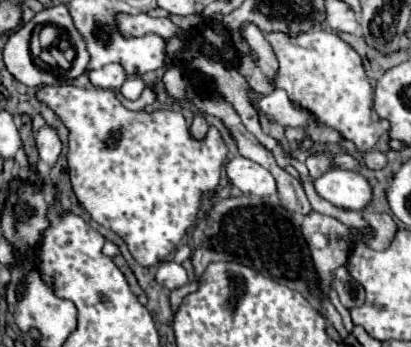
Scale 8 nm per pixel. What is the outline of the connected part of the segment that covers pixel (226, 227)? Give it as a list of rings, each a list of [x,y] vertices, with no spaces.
[[[248,194],[236,198],[234,196],[224,198],[218,204],[214,204],[212,210],[202,220],[198,220],[192,232],[192,242],[194,242],[194,252],[192,252],[194,282],[172,290],[170,304],[174,312],[182,304],[184,296],[196,292],[204,268],[210,262],[218,262],[218,260],[232,260],[244,264],[260,272],[262,276],[276,280],[278,284],[302,292],[308,300],[320,300],[320,290],[316,286],[316,270],[312,266],[308,244],[300,232],[300,220],[294,218],[294,214],[282,208],[280,204],[272,206],[266,204],[262,198]]]

